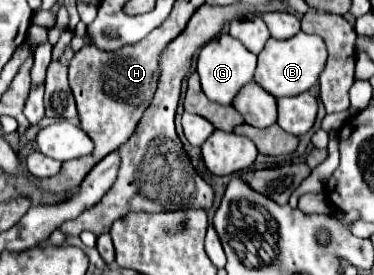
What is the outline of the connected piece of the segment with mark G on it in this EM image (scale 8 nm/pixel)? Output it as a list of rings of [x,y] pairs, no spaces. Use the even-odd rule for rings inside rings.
[[[229,33],[217,35],[213,41],[209,41],[201,49],[199,59],[197,59],[197,73],[201,77],[201,85],[203,85],[205,95],[215,103],[229,105],[233,101],[233,97],[239,93],[239,89],[243,85],[247,85],[249,81],[253,81],[255,63],[257,63],[257,55],[253,55],[245,45],[241,45]]]

